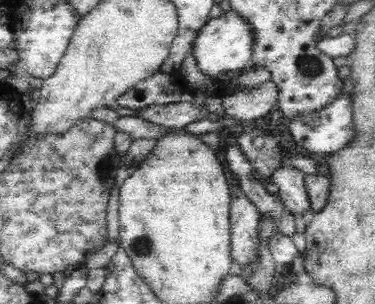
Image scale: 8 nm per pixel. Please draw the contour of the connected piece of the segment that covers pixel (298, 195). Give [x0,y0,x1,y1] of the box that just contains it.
[271,165,313,223]

